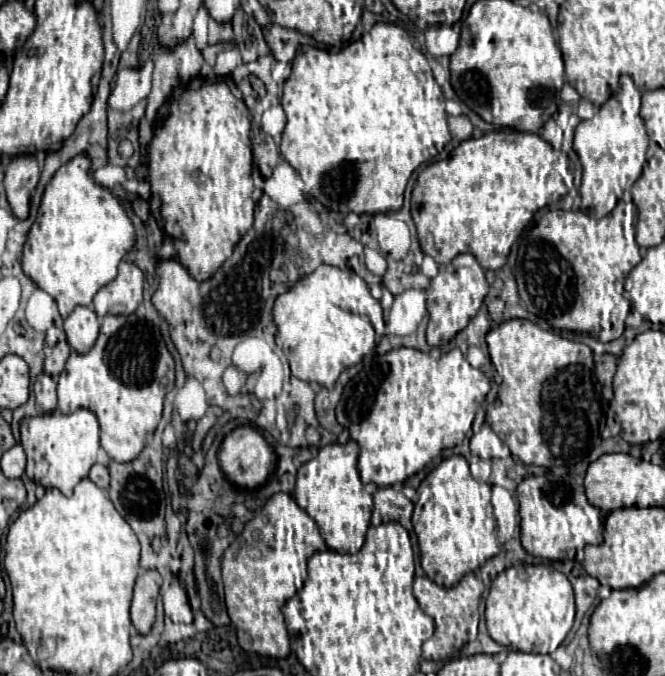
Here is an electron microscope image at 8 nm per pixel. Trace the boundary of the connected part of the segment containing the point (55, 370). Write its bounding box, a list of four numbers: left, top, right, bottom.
[45,342,71,378]

